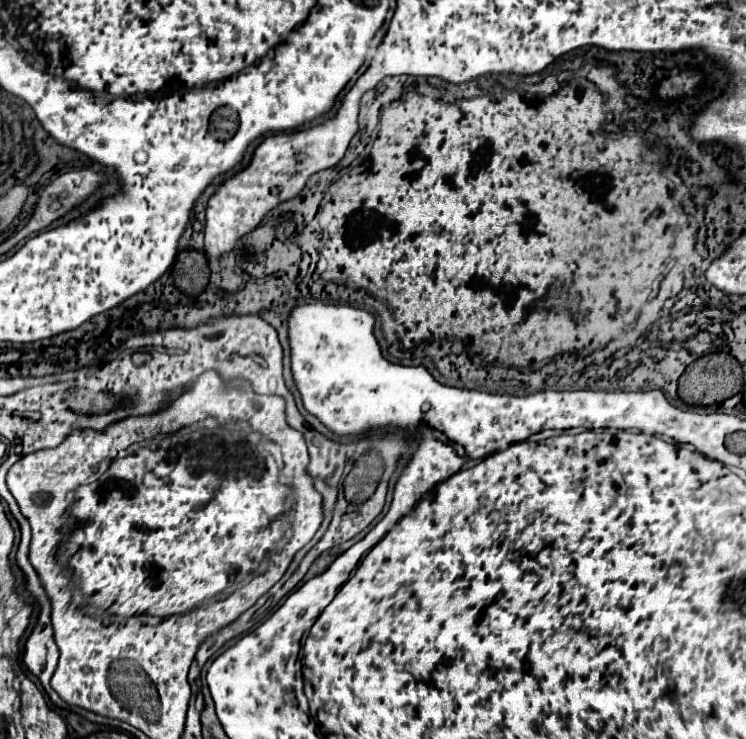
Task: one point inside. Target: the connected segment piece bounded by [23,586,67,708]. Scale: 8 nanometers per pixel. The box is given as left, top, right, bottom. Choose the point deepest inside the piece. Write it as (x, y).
(41, 654)

